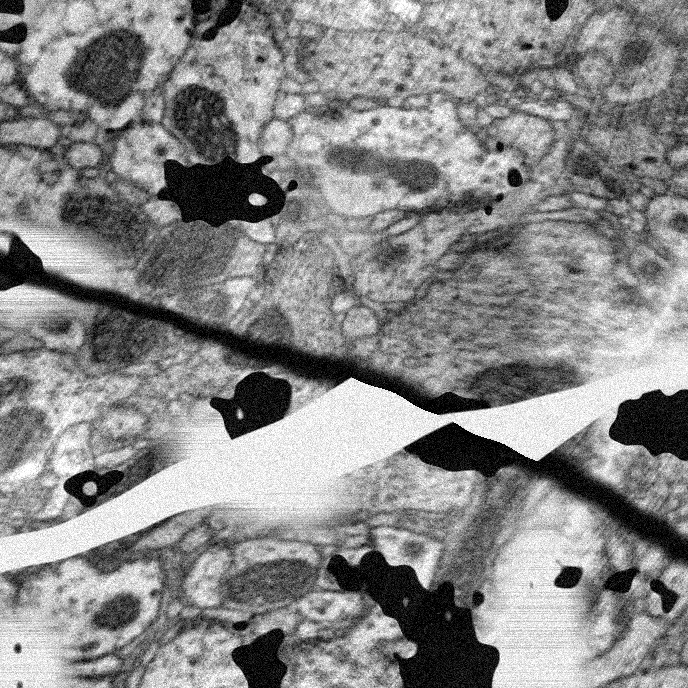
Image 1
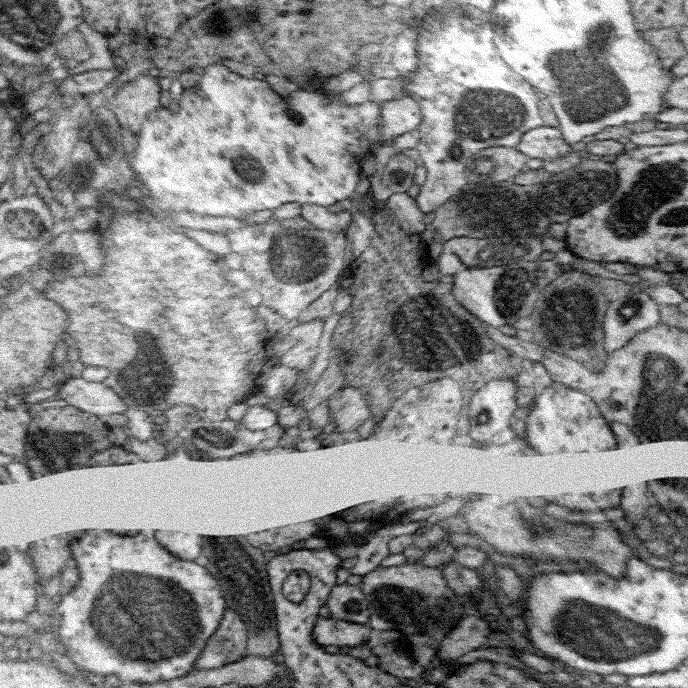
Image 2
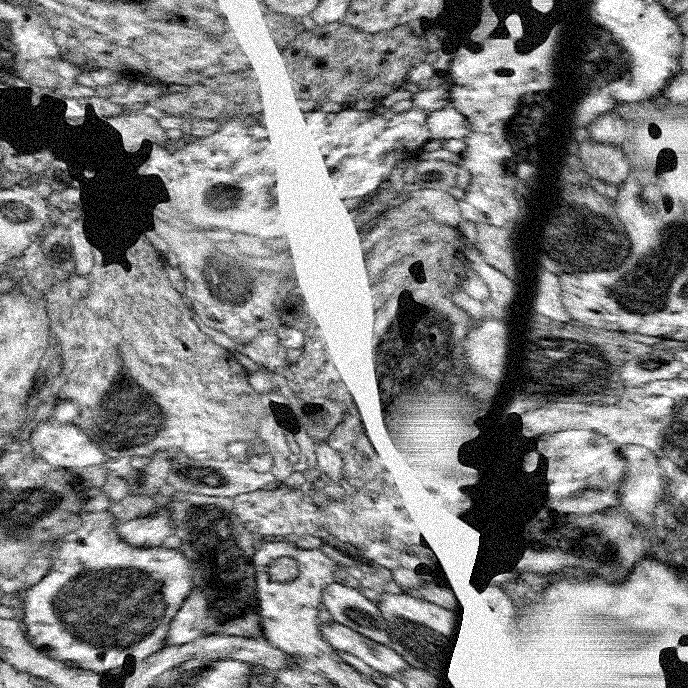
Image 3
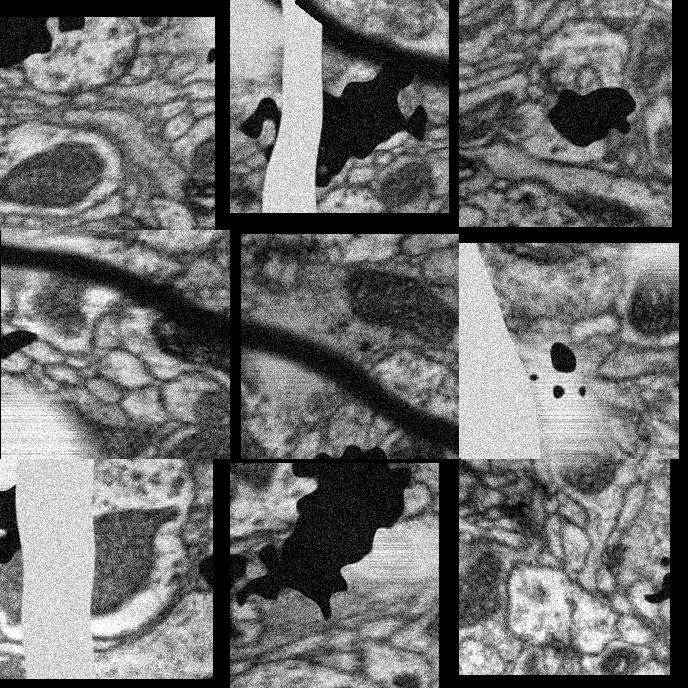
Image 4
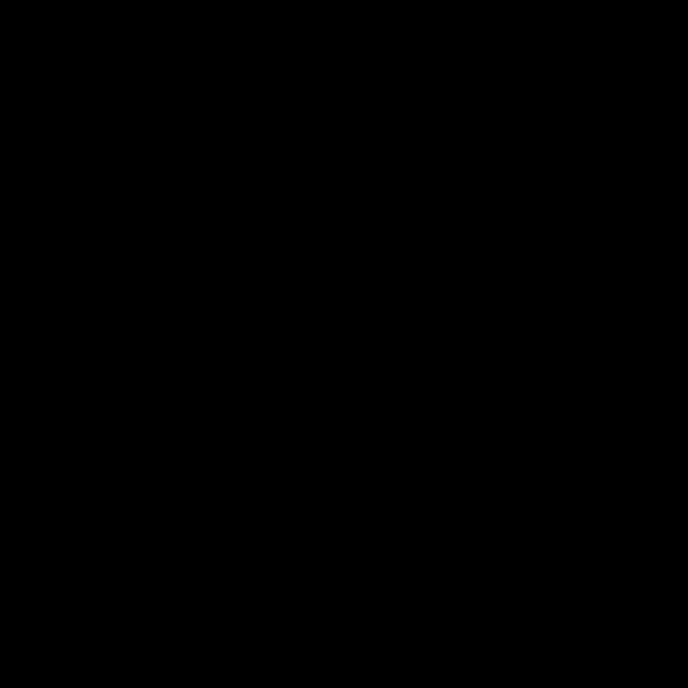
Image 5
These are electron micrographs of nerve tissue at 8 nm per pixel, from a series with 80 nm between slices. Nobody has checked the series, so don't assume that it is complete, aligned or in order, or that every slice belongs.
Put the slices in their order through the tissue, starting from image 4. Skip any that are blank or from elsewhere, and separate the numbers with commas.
4, 2, 3, 1

